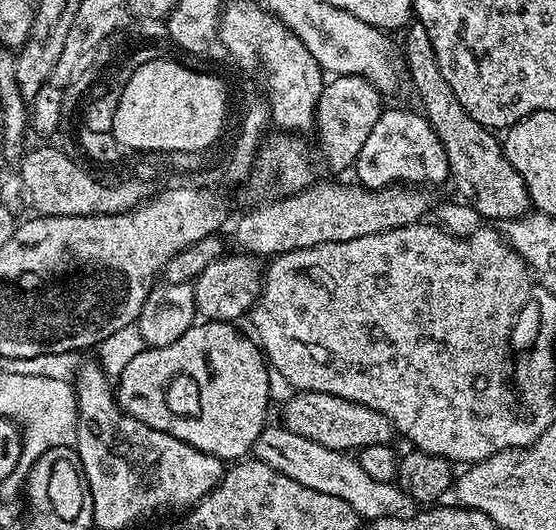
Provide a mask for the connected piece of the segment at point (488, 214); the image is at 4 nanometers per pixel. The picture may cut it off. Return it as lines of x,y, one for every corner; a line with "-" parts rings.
412,22
405,29
407,37
403,40
401,56
405,61
405,72
409,84
415,87
415,96
419,99
418,107
433,126
441,146
445,148
445,158
449,162
449,180
455,183
462,199
474,208
484,221
504,222
521,219
532,211
529,190
513,170
513,166
503,154
500,137
492,129
481,126
457,102
449,82
441,74
441,66
437,62
435,47
431,35
425,30
422,22

